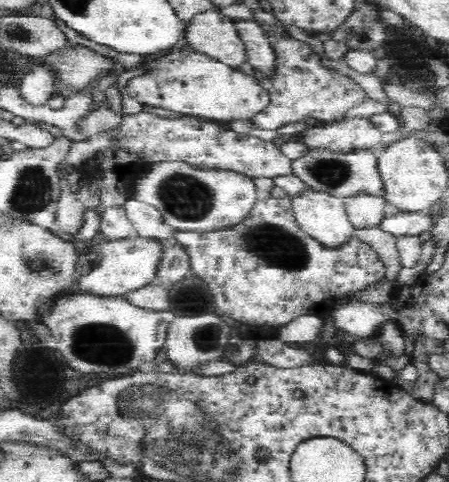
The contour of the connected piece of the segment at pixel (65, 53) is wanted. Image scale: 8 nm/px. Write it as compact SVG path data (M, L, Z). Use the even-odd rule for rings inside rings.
M68 46L61 51L44 57L44 62L54 67L57 76L61 77L63 84L74 87L86 87L95 82L98 76L104 75L108 70L116 69L120 72L124 66L112 66L106 57L100 58L84 46Z

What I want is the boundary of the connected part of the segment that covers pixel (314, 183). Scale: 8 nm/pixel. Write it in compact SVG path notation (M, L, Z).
M306 145L304 156L291 161L292 176L304 181L312 191L326 193L335 197L354 196L367 192L374 196L382 195L382 181L376 169L377 158L370 149L358 151L330 150L329 148L309 148Z

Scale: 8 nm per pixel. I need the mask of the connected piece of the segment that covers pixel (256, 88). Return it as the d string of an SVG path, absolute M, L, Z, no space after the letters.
M179 46L160 54L166 56L146 62L143 66L146 72L127 81L126 94L135 98L142 106L164 108L219 124L249 120L270 104L269 92L252 75L246 75L217 58L201 52L181 50Z

